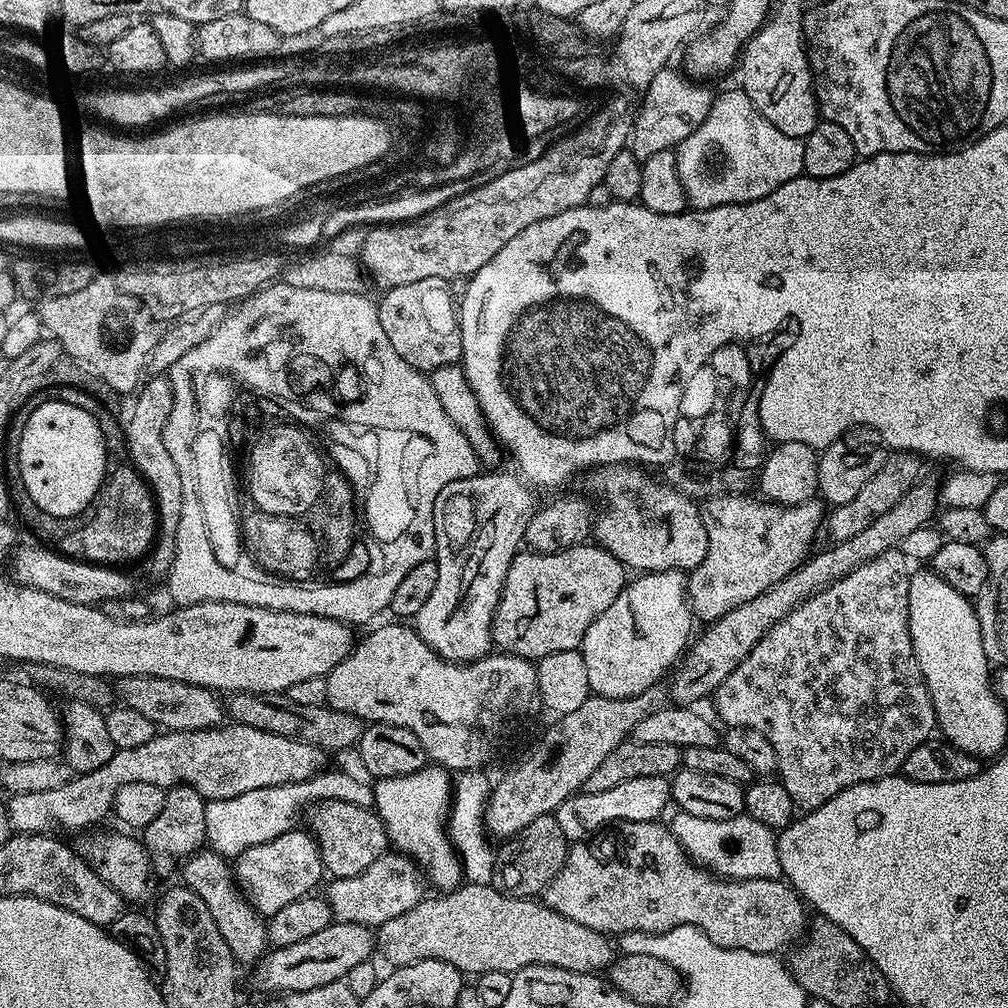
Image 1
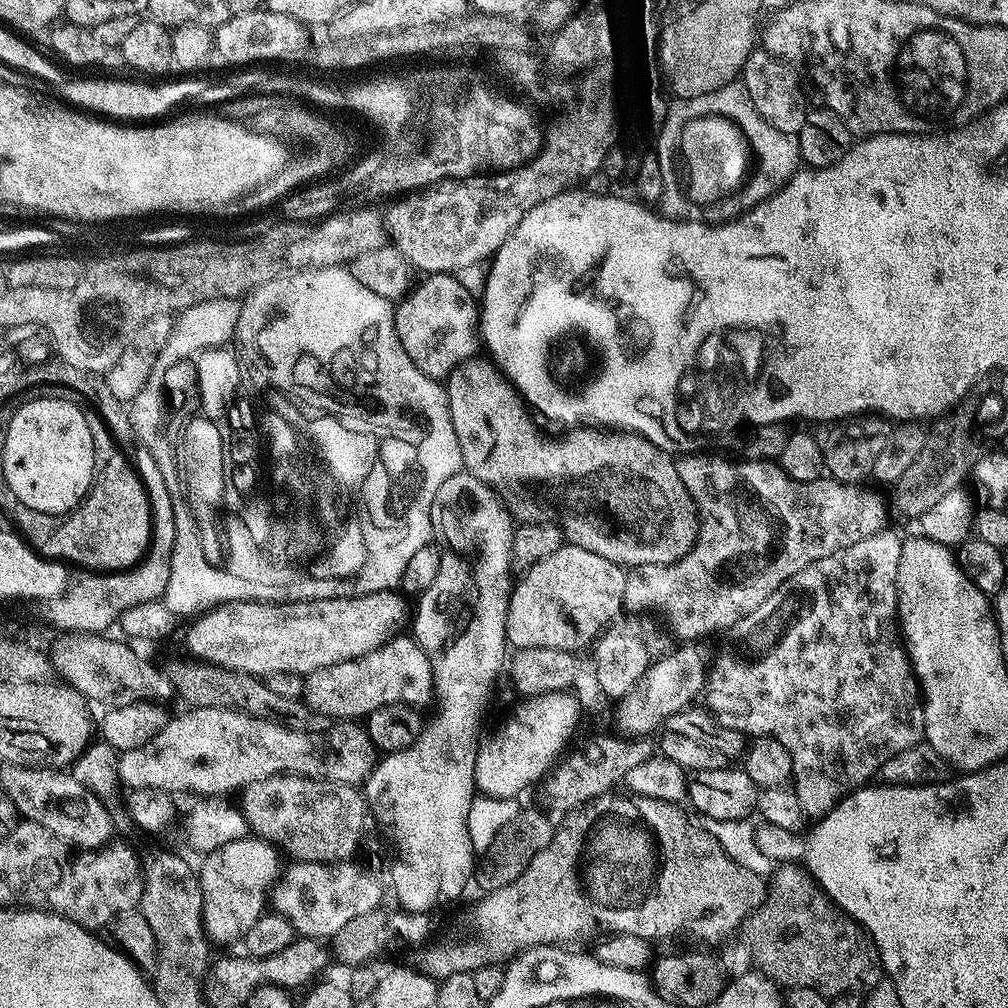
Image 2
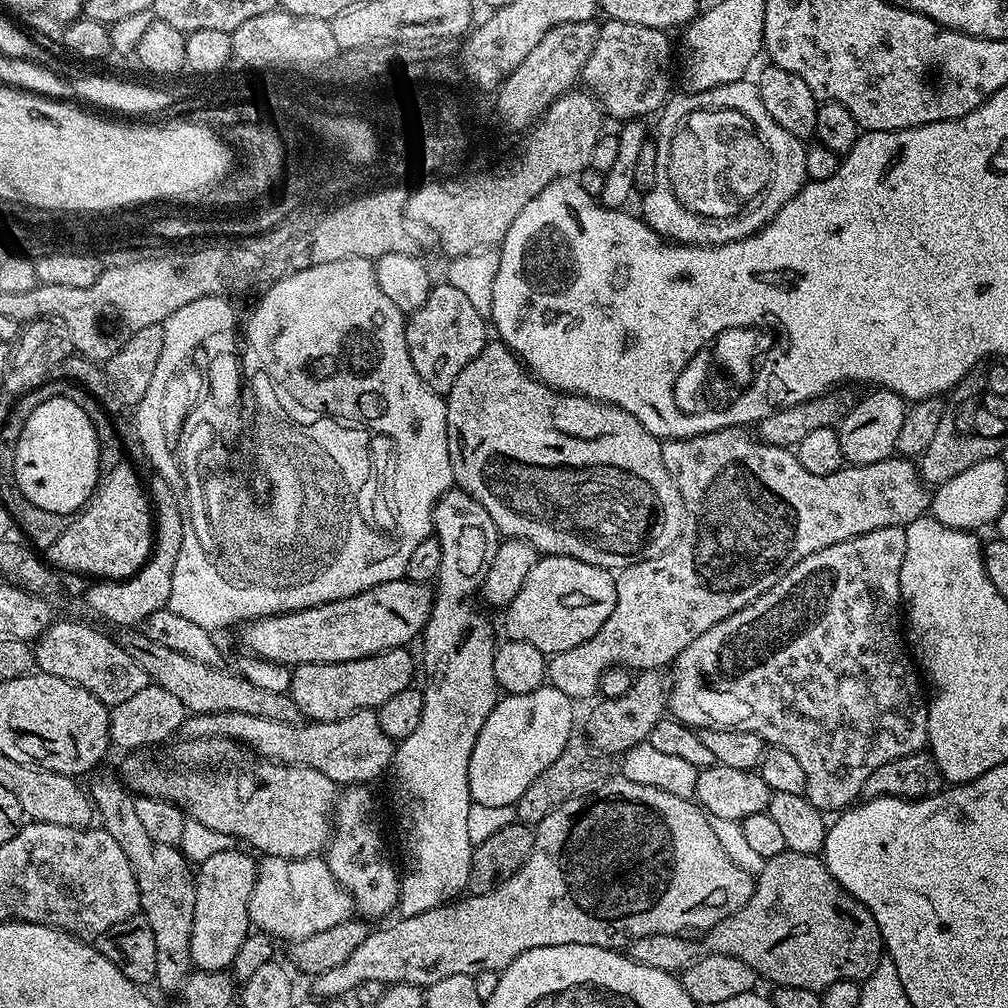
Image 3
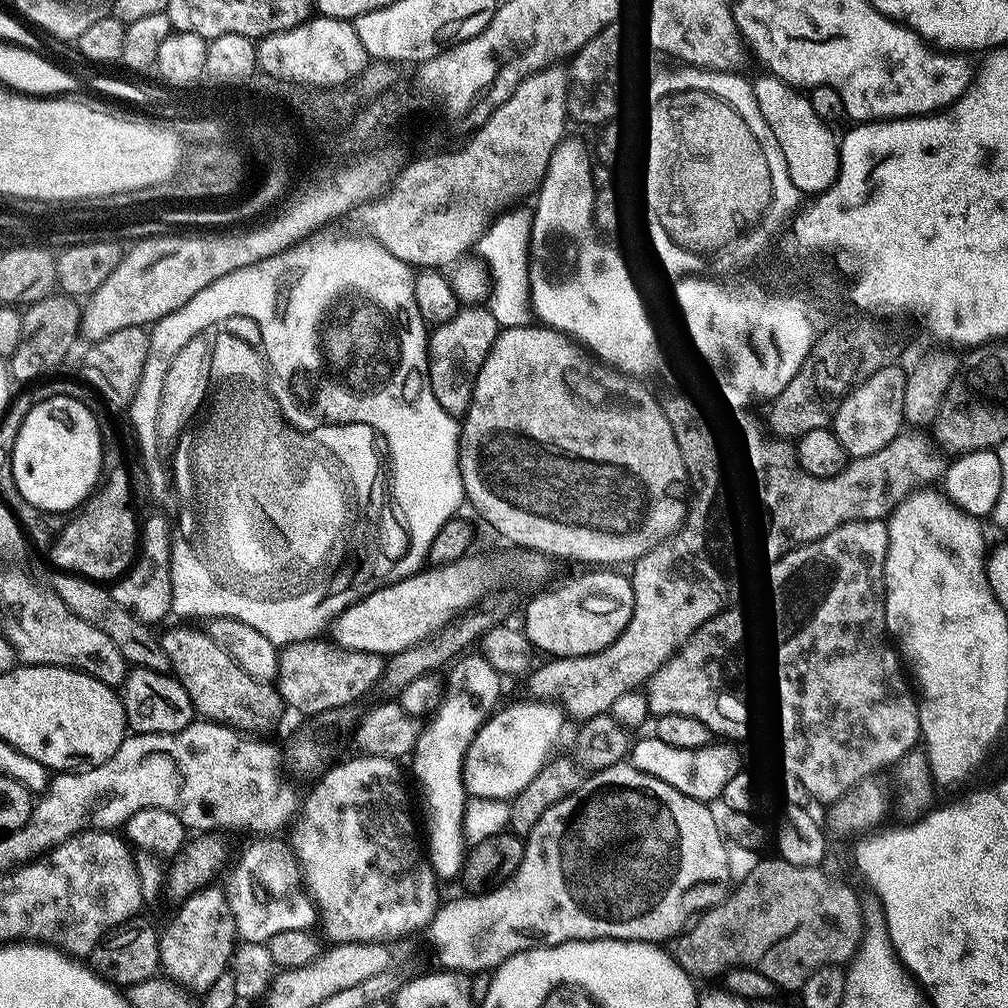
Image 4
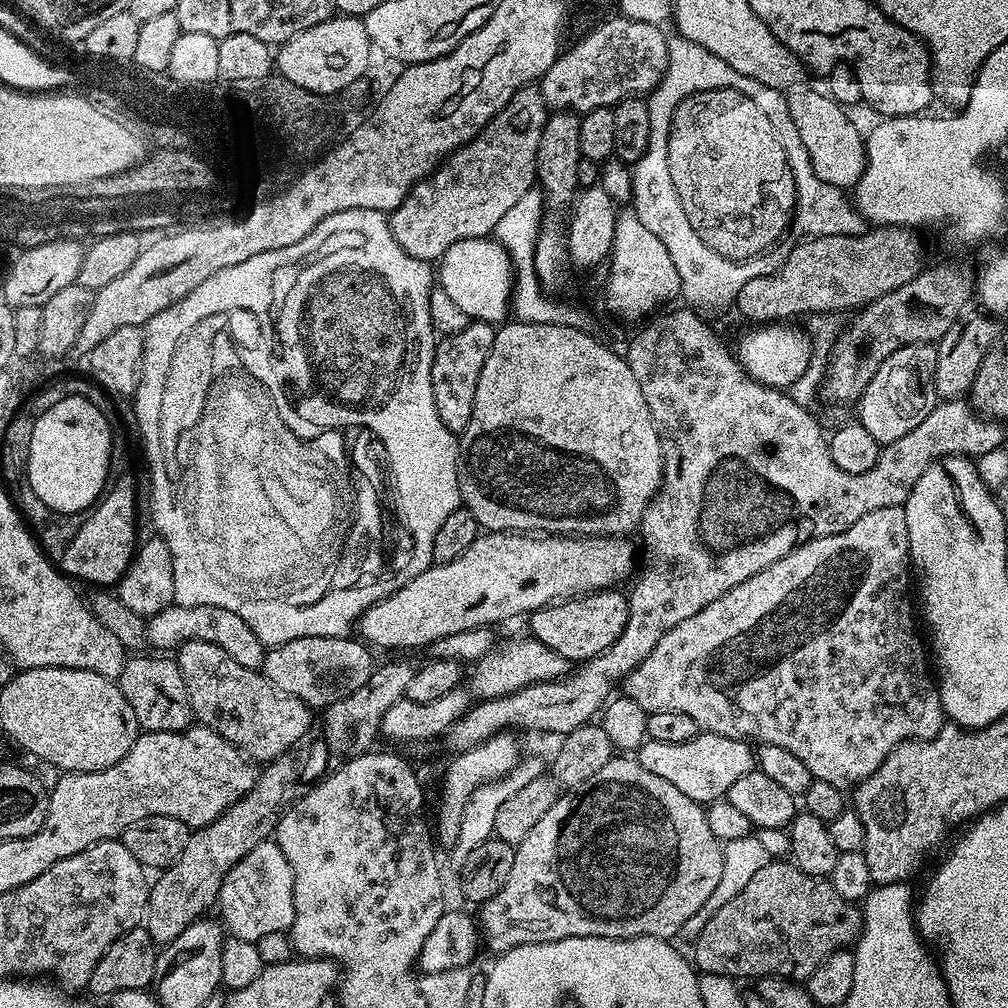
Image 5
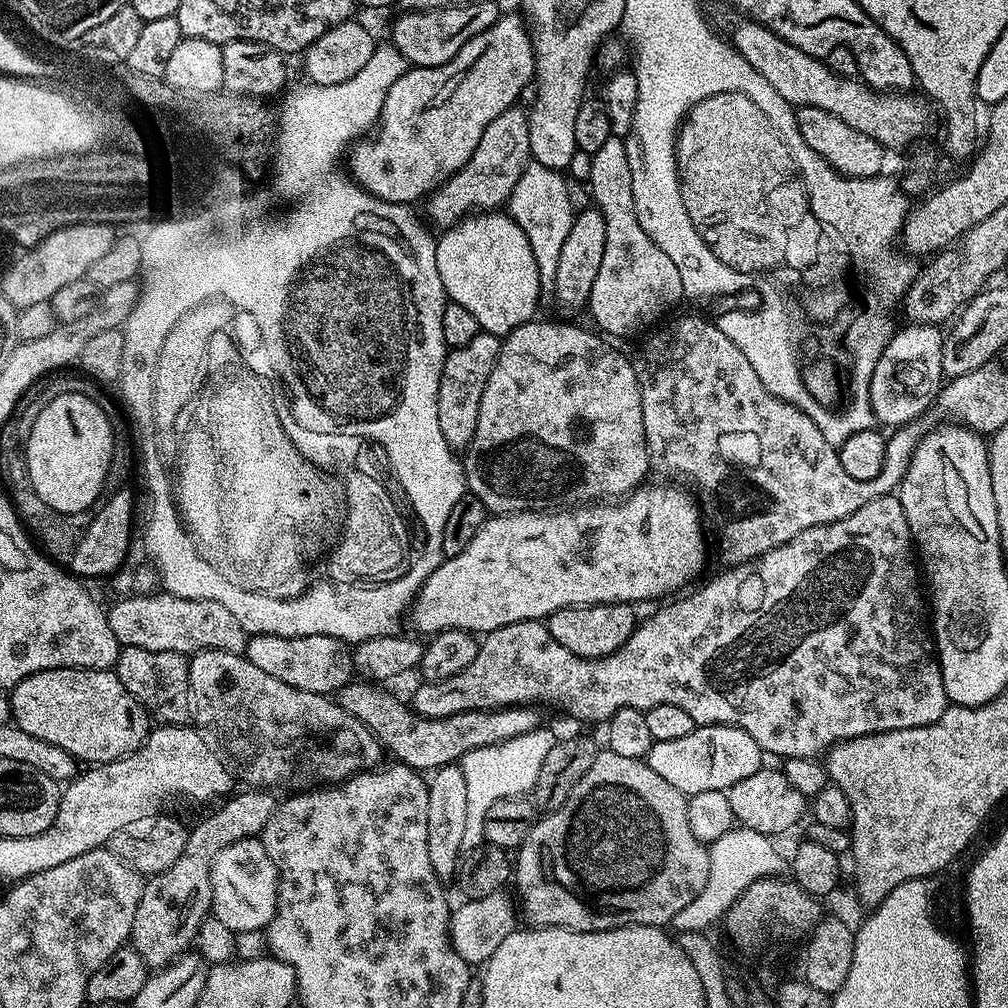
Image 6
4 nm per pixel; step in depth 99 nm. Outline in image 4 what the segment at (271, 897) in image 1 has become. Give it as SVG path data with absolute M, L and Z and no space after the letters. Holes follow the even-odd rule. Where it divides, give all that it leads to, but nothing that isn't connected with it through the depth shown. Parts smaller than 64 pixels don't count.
M205 886L183 897L184 905L176 912L172 925L159 933L160 967L169 980L177 980L193 994L203 994L214 981L229 971L232 953L238 947L234 914L223 887Z

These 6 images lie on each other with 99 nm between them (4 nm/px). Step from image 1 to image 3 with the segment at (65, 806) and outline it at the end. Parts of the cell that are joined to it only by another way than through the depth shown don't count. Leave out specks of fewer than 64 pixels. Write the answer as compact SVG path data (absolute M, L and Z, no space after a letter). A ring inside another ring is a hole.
M371 708L355 712L334 722L318 720L298 724L270 722L270 718L254 718L250 714L238 714L237 712L215 712L209 716L192 714L185 719L182 732L188 738L222 736L226 740L232 740L247 746L257 757L274 760L278 764L305 764L307 768L318 770L318 774L326 774L326 778L330 778L338 786L349 784L367 785L372 782L368 780L382 775L387 768L389 771L394 760L394 742L384 733L380 725L379 715Z

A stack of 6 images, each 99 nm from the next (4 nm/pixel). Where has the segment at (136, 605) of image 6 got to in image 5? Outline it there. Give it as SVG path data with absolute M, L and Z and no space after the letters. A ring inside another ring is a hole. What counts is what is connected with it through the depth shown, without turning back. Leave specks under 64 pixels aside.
M173 602L166 610L147 617L146 640L149 645L153 644L156 647L153 649L156 650L175 650L191 640L210 642L226 650L226 654L230 654L234 662L254 669L263 665L266 651L266 645L260 641L258 634L254 634L250 626L246 626L246 622L242 622L242 618L238 618L235 608L226 608L220 602L202 606L182 606Z

